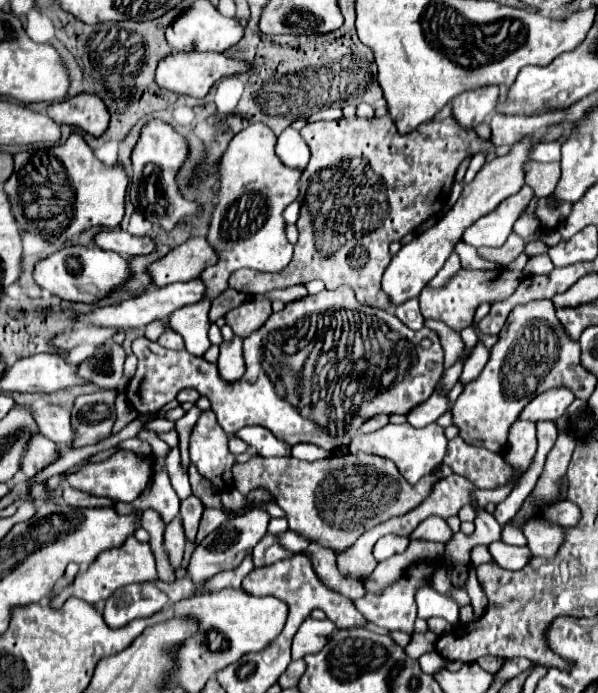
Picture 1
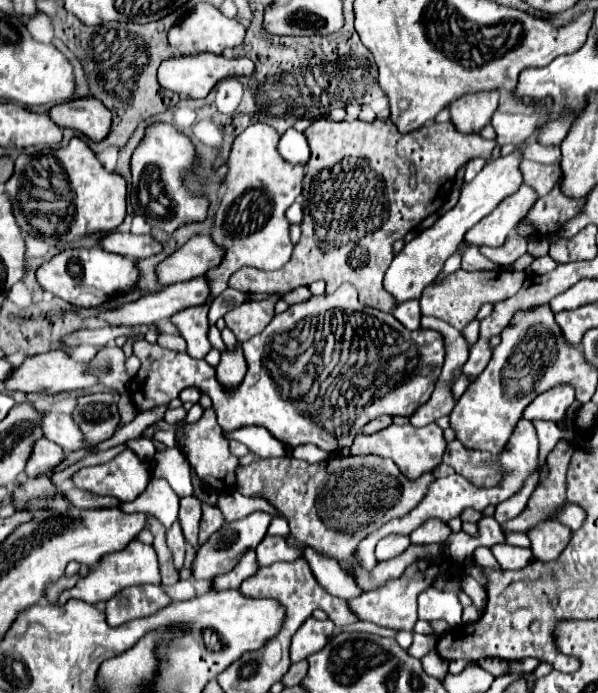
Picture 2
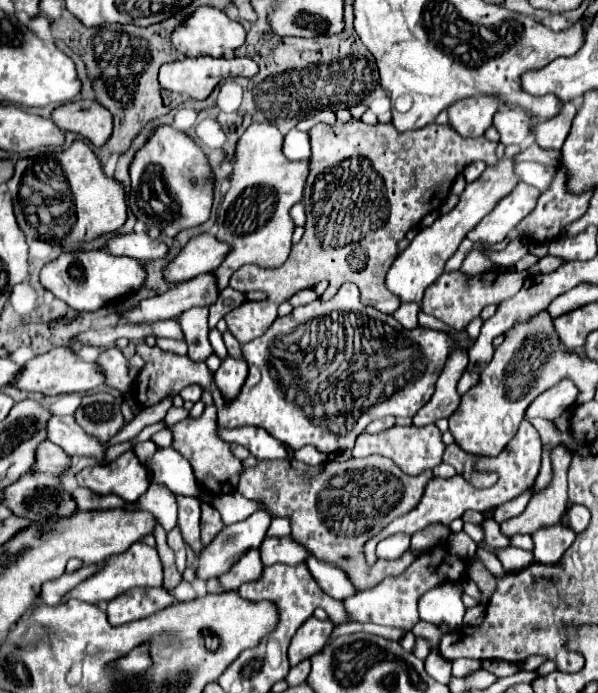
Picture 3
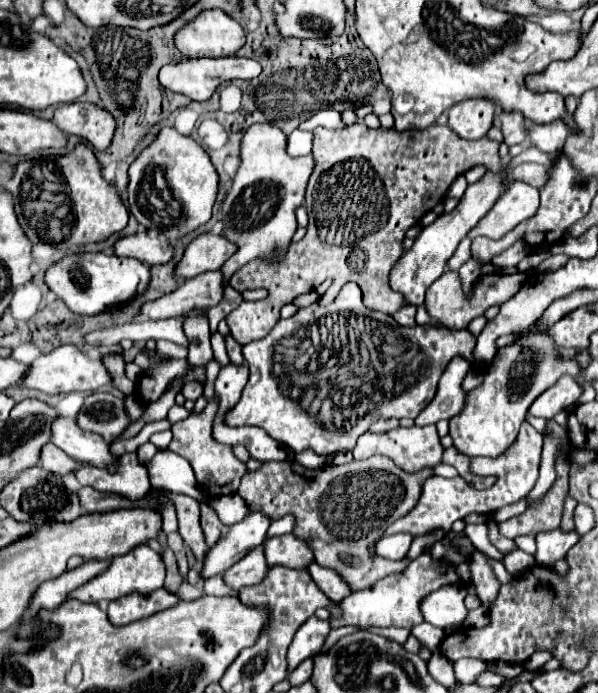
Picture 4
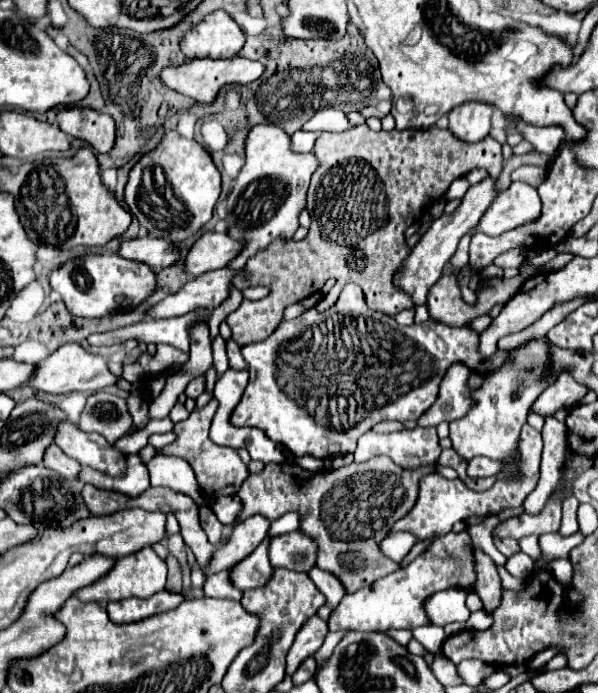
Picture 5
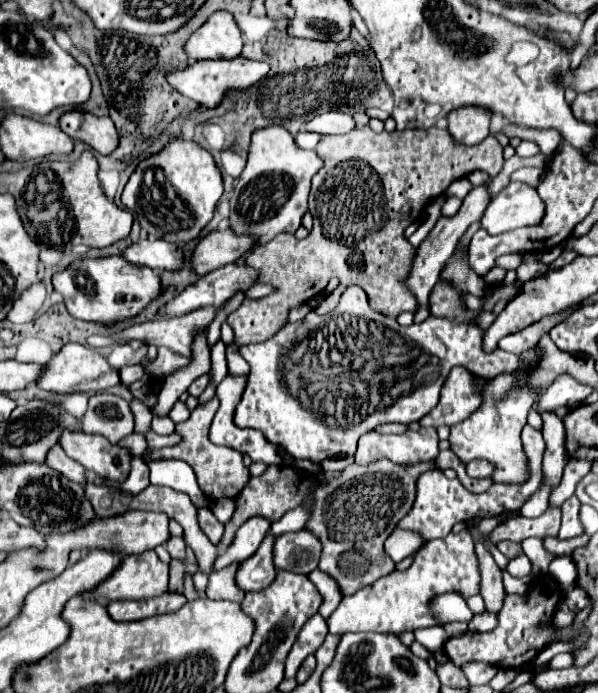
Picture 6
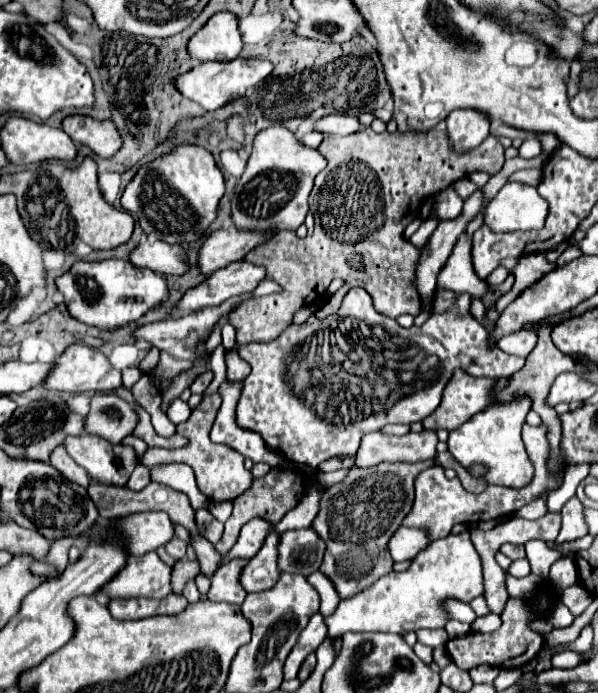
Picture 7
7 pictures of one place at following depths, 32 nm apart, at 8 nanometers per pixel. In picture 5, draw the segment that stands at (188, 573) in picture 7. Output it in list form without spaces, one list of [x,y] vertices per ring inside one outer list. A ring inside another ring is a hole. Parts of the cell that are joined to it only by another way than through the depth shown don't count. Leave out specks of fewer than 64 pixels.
[[[168,556],[168,588],[170,592],[180,592],[182,590],[182,568],[174,556]]]

